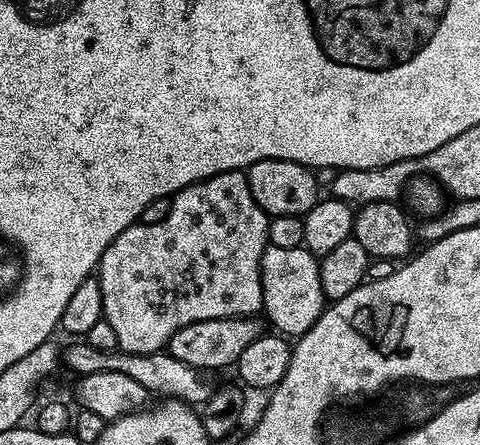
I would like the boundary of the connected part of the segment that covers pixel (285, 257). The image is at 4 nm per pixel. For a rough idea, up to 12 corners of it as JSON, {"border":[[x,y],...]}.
{"border":[[268,243],[259,267],[268,325],[305,335],[325,307],[319,260]]}

